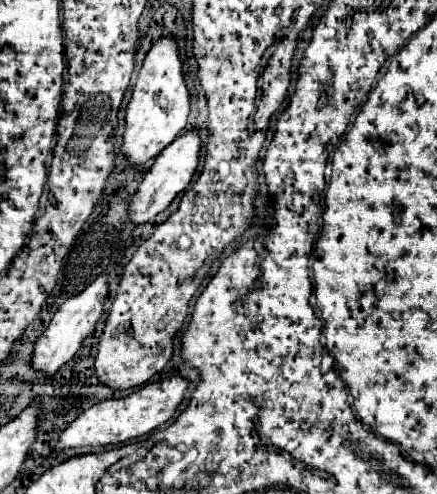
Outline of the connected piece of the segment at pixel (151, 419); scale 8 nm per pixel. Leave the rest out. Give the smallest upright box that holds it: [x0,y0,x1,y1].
[56,375,190,449]

